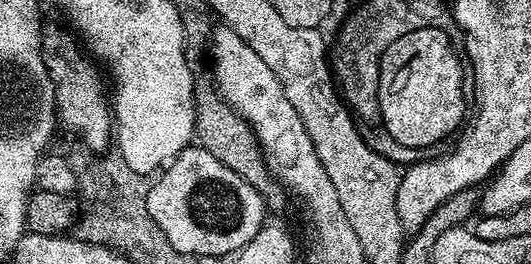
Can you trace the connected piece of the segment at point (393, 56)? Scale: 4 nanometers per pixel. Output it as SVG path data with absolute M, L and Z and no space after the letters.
M426 27L425 29L413 29L413 33L405 33L405 37L397 37L397 41L393 41L393 45L389 45L389 49L385 49L385 53L379 62L378 118L381 120L382 127L389 133L389 137L393 137L393 141L397 141L401 145L405 145L406 147L412 149L424 149L423 147L431 147L434 143L441 142L446 135L452 134L451 136L454 136L456 132L464 126L463 114L465 114L466 111L468 114L469 103L468 100L467 103L463 100L463 71L465 75L465 67L464 64L462 67L459 63L462 63L461 57L453 49L453 45L449 41L449 37L445 33L441 33L441 29L433 29L432 27Z

